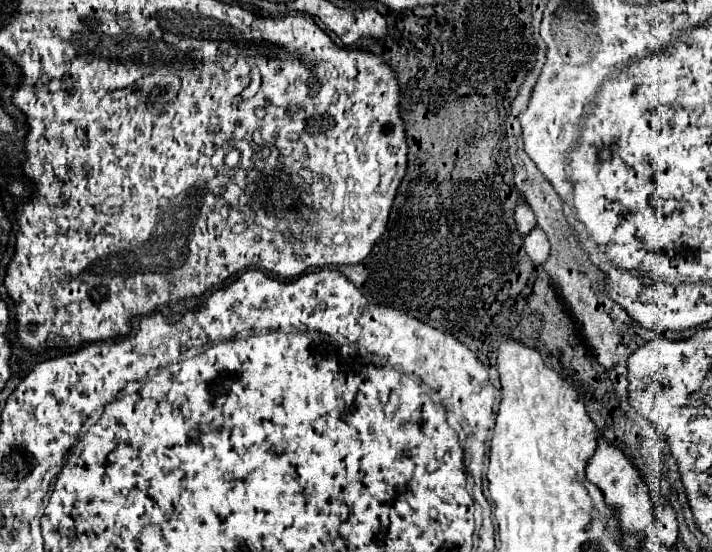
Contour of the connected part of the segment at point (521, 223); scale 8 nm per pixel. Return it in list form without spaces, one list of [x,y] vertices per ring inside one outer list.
[[[520,198],[520,204],[518,204],[514,216],[516,216],[516,224],[518,224],[518,230],[520,230],[522,236],[526,236],[536,226],[536,218],[534,218],[534,214],[528,208],[528,204],[526,204],[524,198]]]

